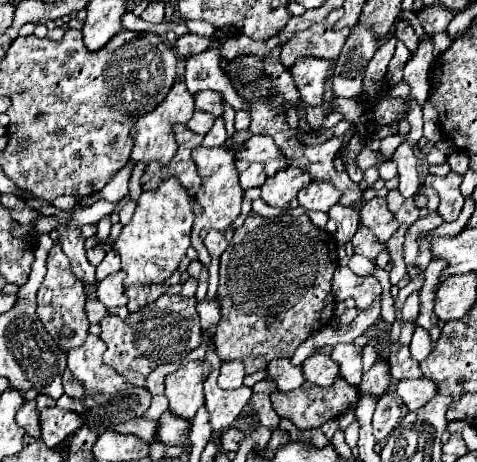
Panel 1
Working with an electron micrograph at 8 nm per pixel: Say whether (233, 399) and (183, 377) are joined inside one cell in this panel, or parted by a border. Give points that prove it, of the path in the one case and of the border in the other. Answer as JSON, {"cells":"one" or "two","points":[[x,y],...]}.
{"cells":"two","points":[[203,360],[211,364],[211,374],[207,377],[206,381],[203,381],[205,405]]}

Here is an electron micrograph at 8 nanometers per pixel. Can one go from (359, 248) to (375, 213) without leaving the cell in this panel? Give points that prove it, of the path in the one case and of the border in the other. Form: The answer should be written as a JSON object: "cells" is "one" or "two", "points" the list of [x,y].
{"cells":"two","points":[[362,226],[369,228],[375,234],[375,239],[378,239],[379,243],[386,245]]}

